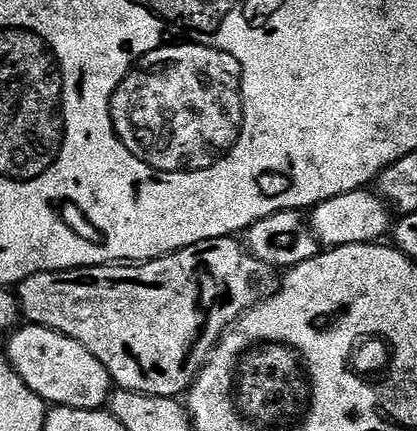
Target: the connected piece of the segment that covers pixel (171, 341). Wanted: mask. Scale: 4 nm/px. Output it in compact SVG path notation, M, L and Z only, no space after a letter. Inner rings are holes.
M231 236L192 244L175 254L141 264L86 266L83 270L59 270L56 274L44 272L18 283L16 297L21 317L27 323L55 330L84 344L104 364L117 389L157 398L178 398L193 386L223 334L253 306L271 298L279 285L279 271L256 260L237 237Z

